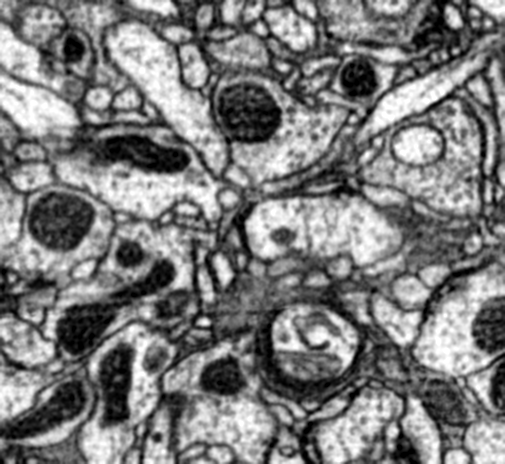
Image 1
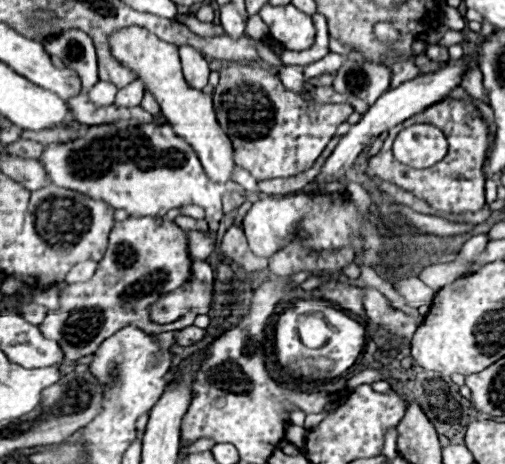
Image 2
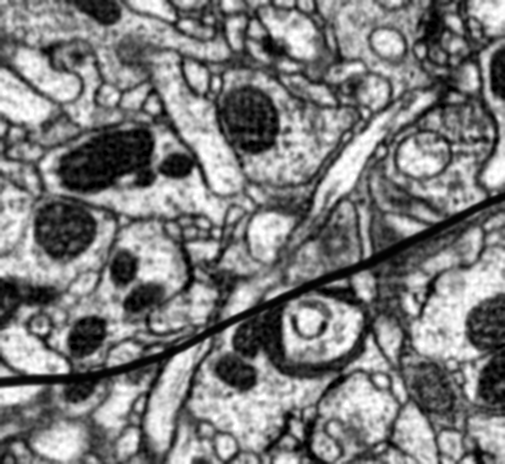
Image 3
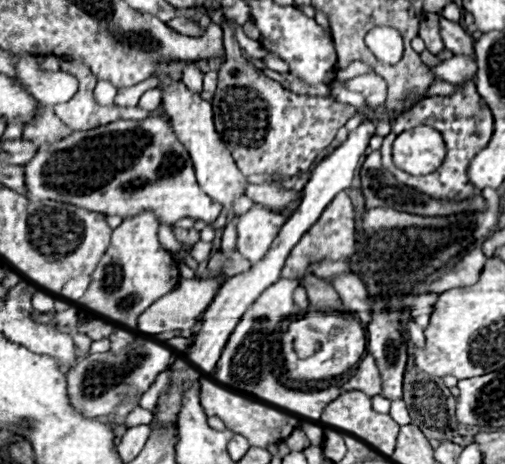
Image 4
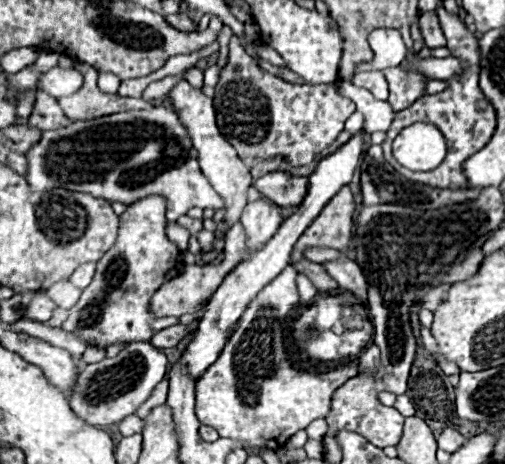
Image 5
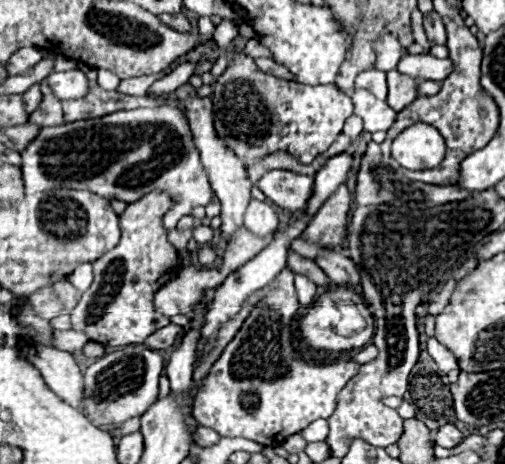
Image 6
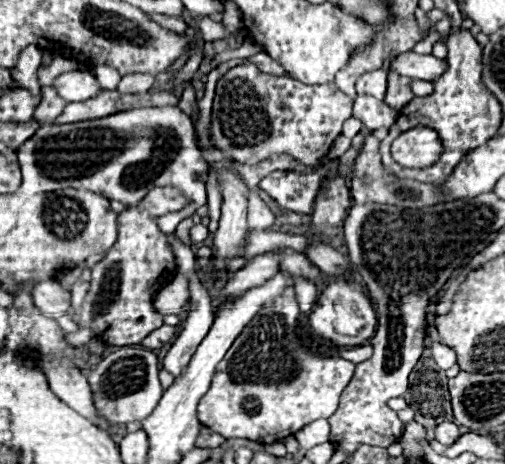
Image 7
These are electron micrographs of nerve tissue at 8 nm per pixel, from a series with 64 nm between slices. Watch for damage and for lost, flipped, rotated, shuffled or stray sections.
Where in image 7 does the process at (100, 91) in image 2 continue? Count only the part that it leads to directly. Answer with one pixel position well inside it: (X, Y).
(109, 78)

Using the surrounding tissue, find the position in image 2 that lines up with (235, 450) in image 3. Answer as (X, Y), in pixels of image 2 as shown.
(238, 458)

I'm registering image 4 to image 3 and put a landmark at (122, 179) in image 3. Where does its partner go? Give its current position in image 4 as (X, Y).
(115, 181)

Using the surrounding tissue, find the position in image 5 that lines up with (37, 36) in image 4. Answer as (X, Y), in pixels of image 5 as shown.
(39, 31)

